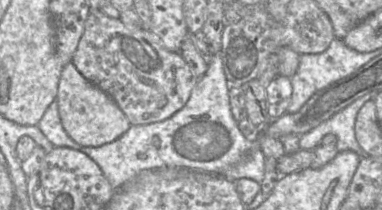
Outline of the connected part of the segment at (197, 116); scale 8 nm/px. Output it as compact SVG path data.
M220 52L210 57L206 73L198 79L187 103L182 109L160 122L131 125L122 136L110 143L90 147L81 146L75 142L62 126L56 99L48 106L37 126L55 147L69 147L88 155L98 164L113 189L120 188L142 170L158 167L186 167L202 170L233 182L240 178L249 178L261 183L265 176L266 156L263 154L257 138L247 138L240 131L238 122L231 112L229 88L230 84L223 69Z

